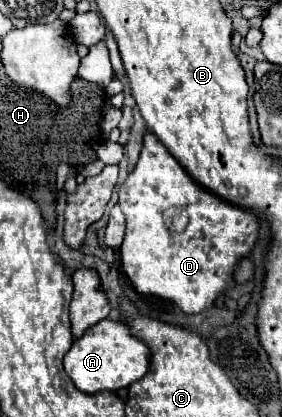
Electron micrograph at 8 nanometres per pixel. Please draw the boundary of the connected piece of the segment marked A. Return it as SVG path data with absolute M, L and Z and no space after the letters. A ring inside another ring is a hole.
M104 318L88 328L82 338L74 340L72 348L64 356L66 374L72 378L78 390L88 394L128 388L148 372L148 364L148 348L136 340L122 322L112 318Z

